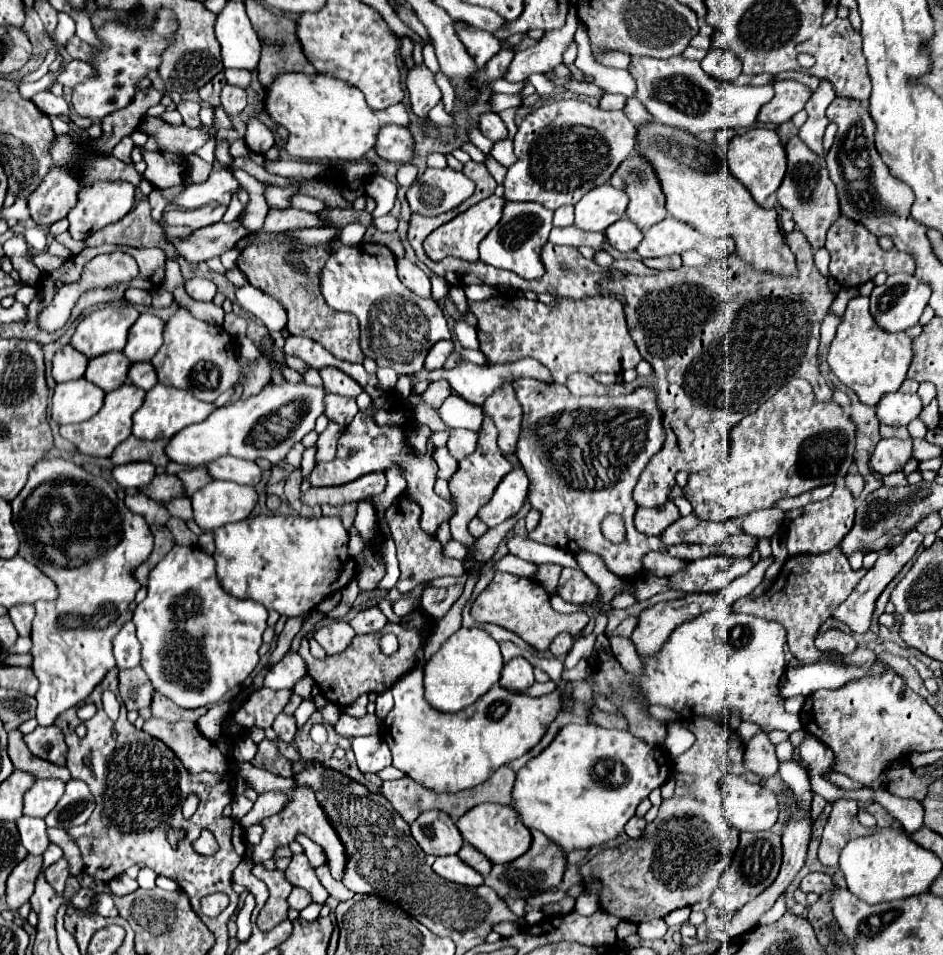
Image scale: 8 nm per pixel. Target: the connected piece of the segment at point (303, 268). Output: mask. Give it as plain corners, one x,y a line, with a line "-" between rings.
278,235
272,241
264,243
252,243
246,249
240,251
238,257
238,269
246,275
248,283
256,289
274,295
288,313
288,333
290,335
302,335
318,341
324,349
328,349
334,357
350,361
350,363
362,363
364,353
360,349
360,333
358,333
358,319
352,313
334,311
328,307
320,293
320,271
324,269
328,257
330,257
332,245
304,245
296,239
290,239
286,235

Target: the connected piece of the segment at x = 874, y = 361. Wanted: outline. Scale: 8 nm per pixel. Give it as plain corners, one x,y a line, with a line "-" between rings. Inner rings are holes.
858,295
848,303
848,309
838,325
838,333
830,343
826,361
832,373
846,387
850,387
864,405
874,407
882,395
900,389
912,357
912,337
908,337
904,331
888,333
880,329
868,311
868,297

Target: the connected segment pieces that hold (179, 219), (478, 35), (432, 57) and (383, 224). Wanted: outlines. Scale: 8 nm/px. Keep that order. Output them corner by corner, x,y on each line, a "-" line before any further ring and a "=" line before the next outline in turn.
206,205
196,211
168,211
168,215
164,215
162,221
166,225
188,225
190,229
200,229
218,223
224,211
226,211
224,205
=
470,27
470,29
460,31
458,37
466,45
466,49
472,55
472,59
476,61
478,69
482,69
490,61
490,57
502,49
502,41
496,41
488,31
482,31
476,27
=
426,43
426,47
424,47
424,65
426,65
432,73
438,73
438,71
440,71
434,47
430,45
430,43
=
384,215
384,217
378,217
378,219
372,219
372,225
374,225
378,231
396,231
398,219
392,217
392,215

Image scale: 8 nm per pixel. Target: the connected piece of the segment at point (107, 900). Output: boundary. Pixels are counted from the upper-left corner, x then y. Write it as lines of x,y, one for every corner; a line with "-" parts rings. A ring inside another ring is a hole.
104,893
98,895
98,913
102,917
116,917
118,915
118,911
114,907
114,901
112,901
110,895
104,895

